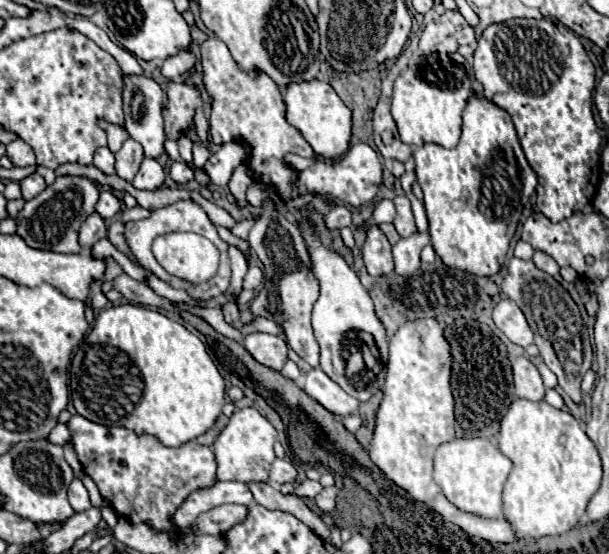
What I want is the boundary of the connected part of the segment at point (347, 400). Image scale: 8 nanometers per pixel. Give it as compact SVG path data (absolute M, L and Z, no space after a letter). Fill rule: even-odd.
M314 368L314 370L310 370L306 374L304 392L308 396L312 396L314 400L318 400L326 410L330 410L332 414L336 414L340 418L346 418L346 416L354 414L358 410L358 404L360 404L358 398L354 398L348 392L344 392L320 368Z

